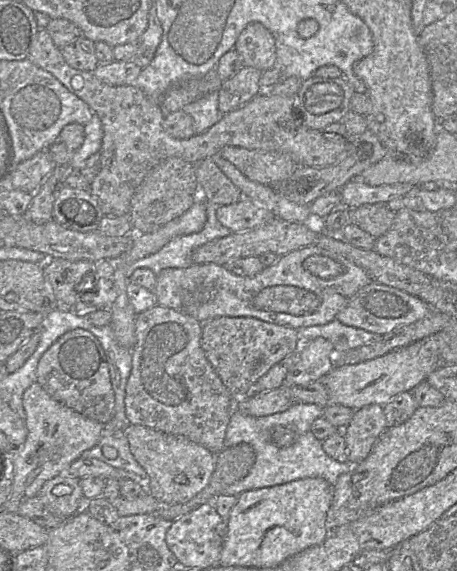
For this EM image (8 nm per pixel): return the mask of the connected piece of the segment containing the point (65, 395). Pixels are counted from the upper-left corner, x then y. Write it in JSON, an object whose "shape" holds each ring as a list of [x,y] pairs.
{"shape":[[[74,329],[57,339],[40,358],[36,376],[48,395],[81,415],[103,424],[113,418],[115,395],[106,356],[89,331]]]}

